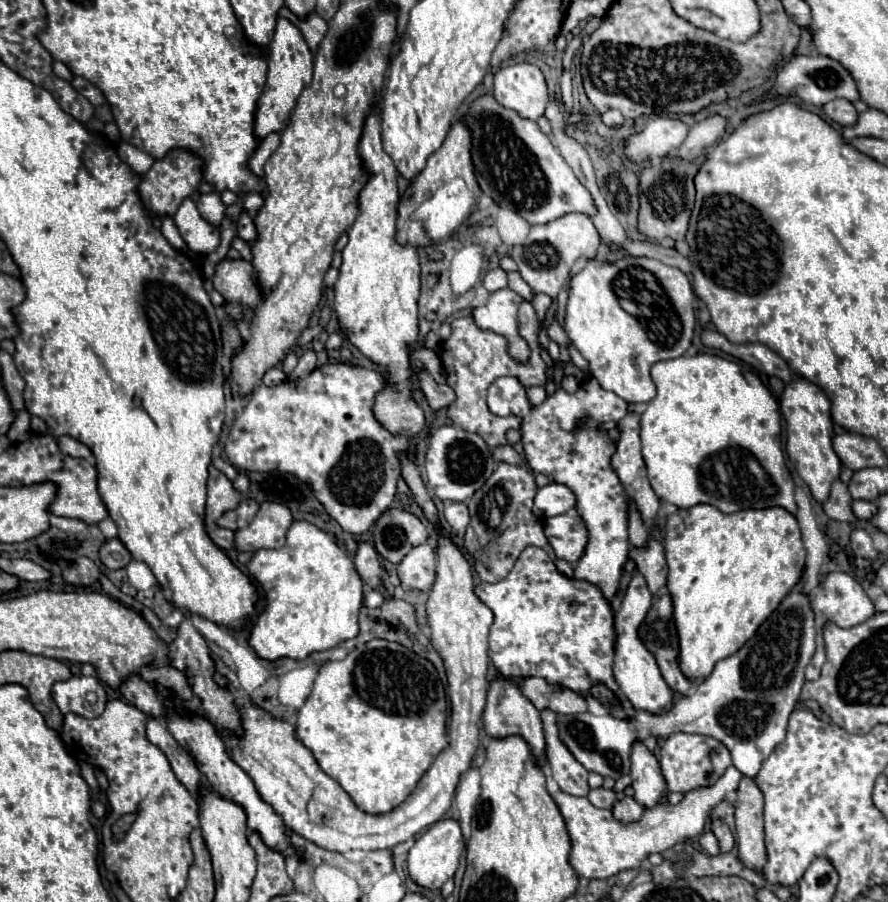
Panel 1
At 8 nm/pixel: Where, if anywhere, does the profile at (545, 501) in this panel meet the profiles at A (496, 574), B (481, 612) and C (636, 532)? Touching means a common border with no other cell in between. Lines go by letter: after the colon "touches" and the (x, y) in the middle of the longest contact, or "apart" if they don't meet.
A: touches (532, 506)
B: apart
C: apart

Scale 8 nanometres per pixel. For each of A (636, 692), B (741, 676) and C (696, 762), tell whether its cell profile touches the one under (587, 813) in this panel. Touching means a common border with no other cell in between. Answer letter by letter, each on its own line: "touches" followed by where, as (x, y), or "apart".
A: apart
B: touches (737, 769)
C: touches (709, 785)

